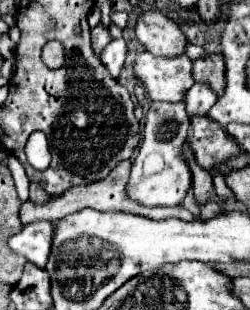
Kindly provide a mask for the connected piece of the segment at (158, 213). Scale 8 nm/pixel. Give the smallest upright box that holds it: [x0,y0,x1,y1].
[20,160,194,224]

